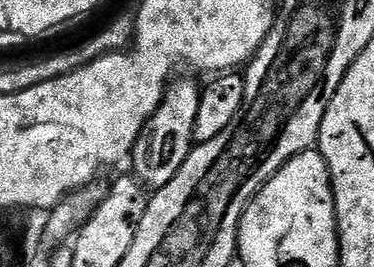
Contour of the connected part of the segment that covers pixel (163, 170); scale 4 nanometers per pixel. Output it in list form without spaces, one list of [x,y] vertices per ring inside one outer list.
[[[175,78],[166,88],[166,96],[160,101],[156,113],[146,123],[142,136],[136,141],[132,152],[133,174],[147,189],[168,185],[172,177],[190,156],[194,143],[196,109],[200,105],[200,87],[190,79]]]

